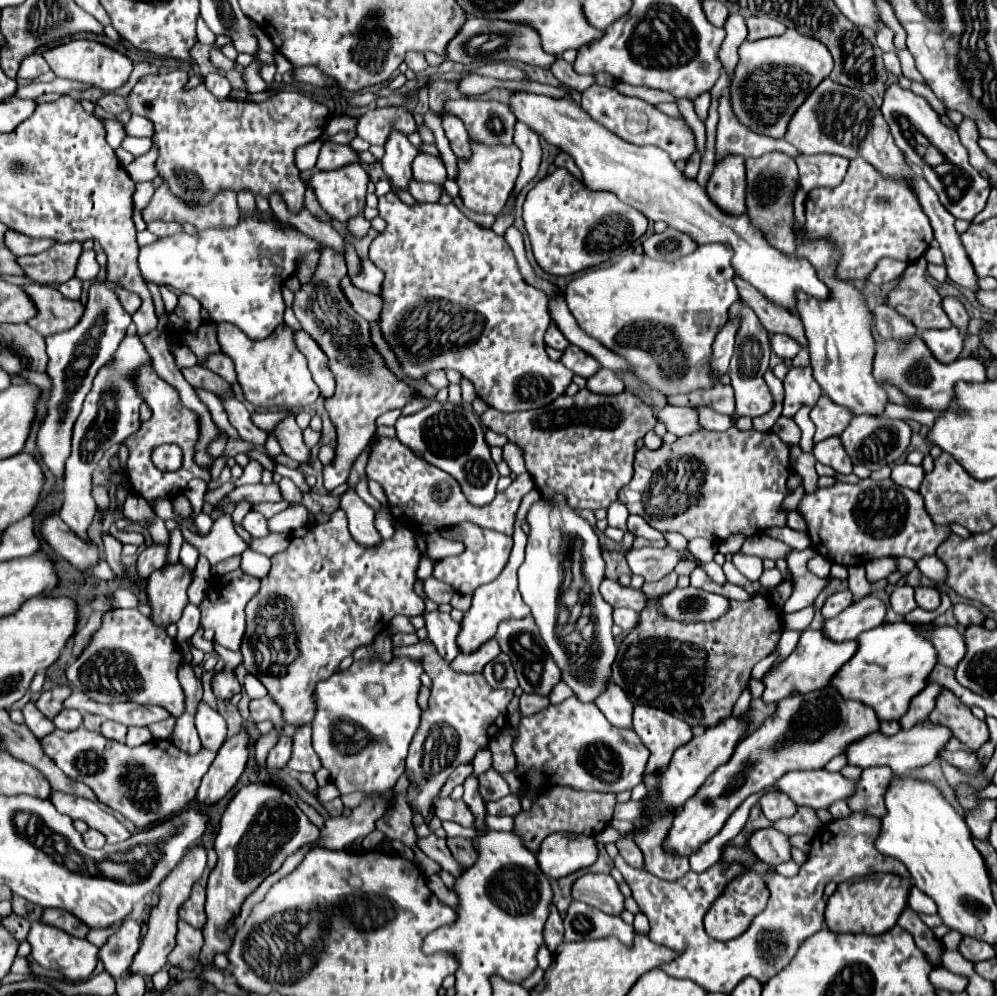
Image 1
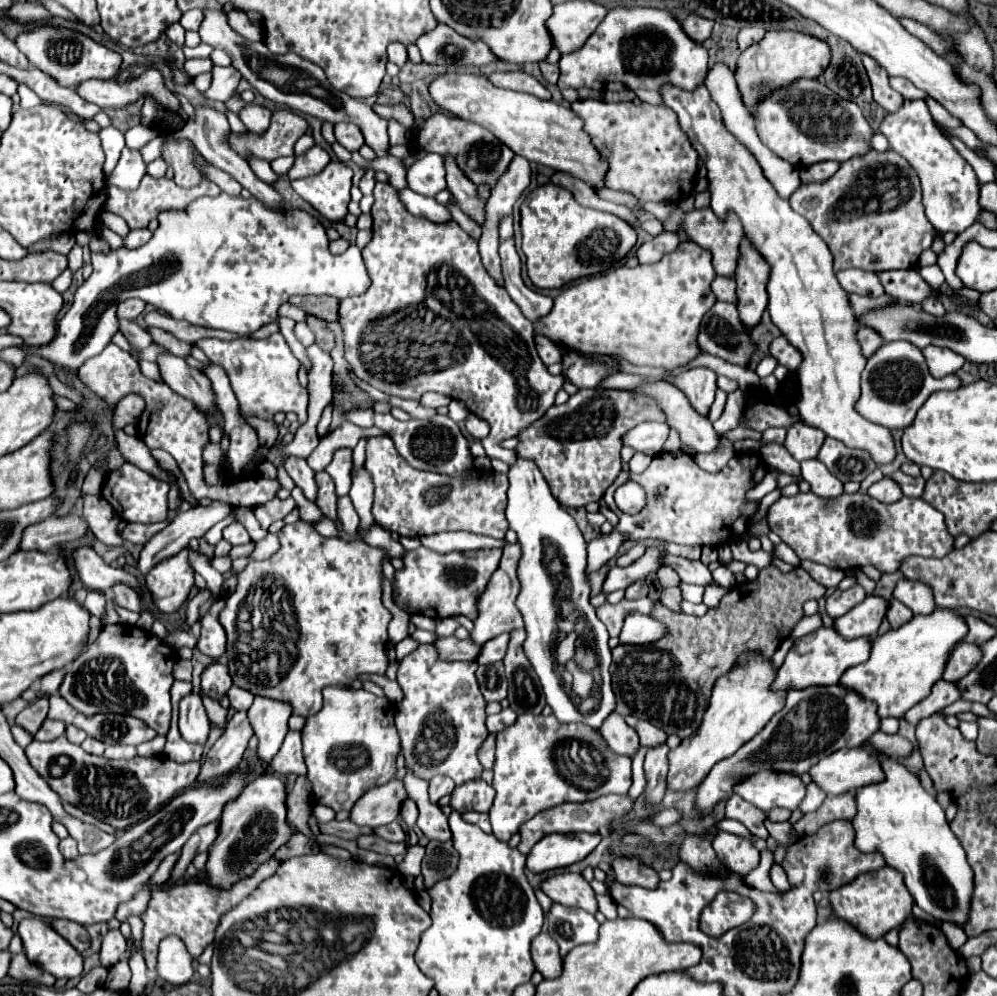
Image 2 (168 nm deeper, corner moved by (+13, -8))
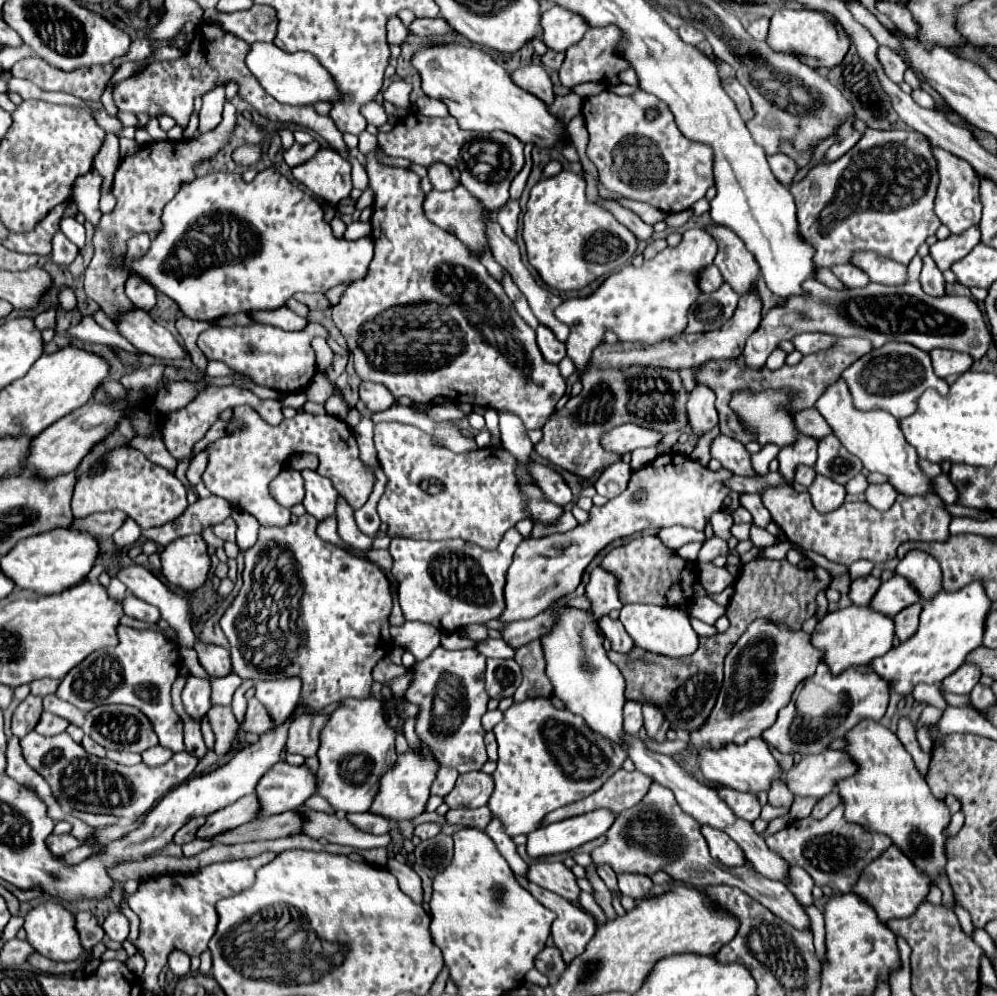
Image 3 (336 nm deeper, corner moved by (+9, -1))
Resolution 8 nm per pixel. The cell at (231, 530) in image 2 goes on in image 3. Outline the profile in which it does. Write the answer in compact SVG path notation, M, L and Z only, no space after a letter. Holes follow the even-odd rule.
M229 517L229 519L225 519L223 523L219 523L219 525L213 525L213 533L217 535L217 537L221 537L223 541L235 541L235 531L237 531L237 523Z

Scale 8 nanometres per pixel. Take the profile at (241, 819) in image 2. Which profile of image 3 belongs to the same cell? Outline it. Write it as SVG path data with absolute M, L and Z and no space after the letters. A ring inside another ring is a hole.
M279 761L259 779L255 793L261 803L261 811L257 813L257 819L261 819L261 815L279 815L287 809L301 807L305 803L305 799L309 799L315 793L315 775L305 765L291 767L285 761Z

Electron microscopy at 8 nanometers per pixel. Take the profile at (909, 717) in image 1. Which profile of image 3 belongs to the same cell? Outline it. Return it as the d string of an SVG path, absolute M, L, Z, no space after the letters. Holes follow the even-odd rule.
M961 665L953 675L941 681L941 693L957 693L957 695L969 695L973 687L979 683L981 671L973 665Z

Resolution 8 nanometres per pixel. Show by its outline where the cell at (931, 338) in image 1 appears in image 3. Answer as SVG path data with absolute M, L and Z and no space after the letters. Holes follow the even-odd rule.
M933 349L931 353L933 359L933 369L939 377L949 377L949 375L961 375L969 371L973 359L971 355L959 353L959 351L945 351L945 349Z

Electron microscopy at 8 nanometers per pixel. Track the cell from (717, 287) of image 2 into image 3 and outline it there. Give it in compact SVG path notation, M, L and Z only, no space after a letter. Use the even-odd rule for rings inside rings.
M715 265L707 267L707 269L699 275L699 287L701 287L703 293L713 293L713 291L717 291L717 287L721 287L723 283L725 283L725 281L723 281L723 277L721 277L721 273L719 273L719 269L717 269Z

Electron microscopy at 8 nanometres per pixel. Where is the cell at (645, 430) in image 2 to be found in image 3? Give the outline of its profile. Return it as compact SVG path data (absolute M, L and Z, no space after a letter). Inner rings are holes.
M627 423L605 433L601 437L601 445L607 451L615 451L623 455L639 447L657 447L661 439L663 439L661 431L649 431L649 427L637 427L637 423Z

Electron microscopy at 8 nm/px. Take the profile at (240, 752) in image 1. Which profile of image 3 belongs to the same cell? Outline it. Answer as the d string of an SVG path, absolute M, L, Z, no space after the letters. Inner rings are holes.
M255 697L249 699L247 711L245 711L245 719L243 719L243 723L241 723L239 729L237 729L237 739L233 739L233 749L231 749L231 753L237 751L239 741L243 739L243 735L245 735L247 731L269 731L271 727L273 727L273 723L271 723L267 711L263 709L263 705L261 705Z

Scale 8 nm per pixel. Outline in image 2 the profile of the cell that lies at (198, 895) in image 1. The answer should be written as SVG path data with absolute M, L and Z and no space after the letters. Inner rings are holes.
M269 858L269 862L263 862L251 876L247 876L245 880L239 880L237 886L233 884L229 890L209 886L207 882L183 884L183 886L175 886L171 890L153 890L147 910L141 914L141 920L143 920L141 946L143 946L143 958L147 962L147 968L155 970L159 942L171 934L179 936L185 942L185 946L193 958L201 956L203 950L213 942L215 926L217 926L221 914L229 912L233 906L237 906L237 902L247 898L261 884L261 880L269 878L277 870L277 866L279 866L279 862L275 858Z

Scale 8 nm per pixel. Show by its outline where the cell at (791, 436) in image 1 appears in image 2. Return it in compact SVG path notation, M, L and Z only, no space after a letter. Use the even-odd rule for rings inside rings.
M783 444L777 446L761 446L761 456L767 464L775 466L779 472L785 472L793 478L801 478L801 468L799 462L793 460L793 456L785 450Z

